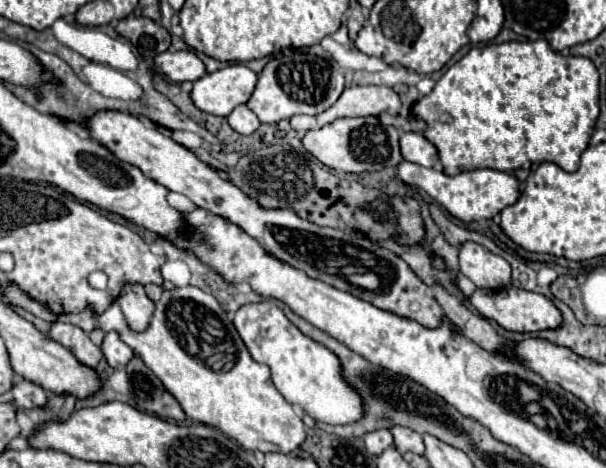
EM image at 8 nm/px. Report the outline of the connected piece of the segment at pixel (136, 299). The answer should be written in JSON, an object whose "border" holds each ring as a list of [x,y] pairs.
{"border":[[[126,283],[116,299],[122,307],[122,313],[134,331],[146,329],[150,321],[150,313],[154,313],[154,303],[146,297],[144,287],[140,283]]]}

